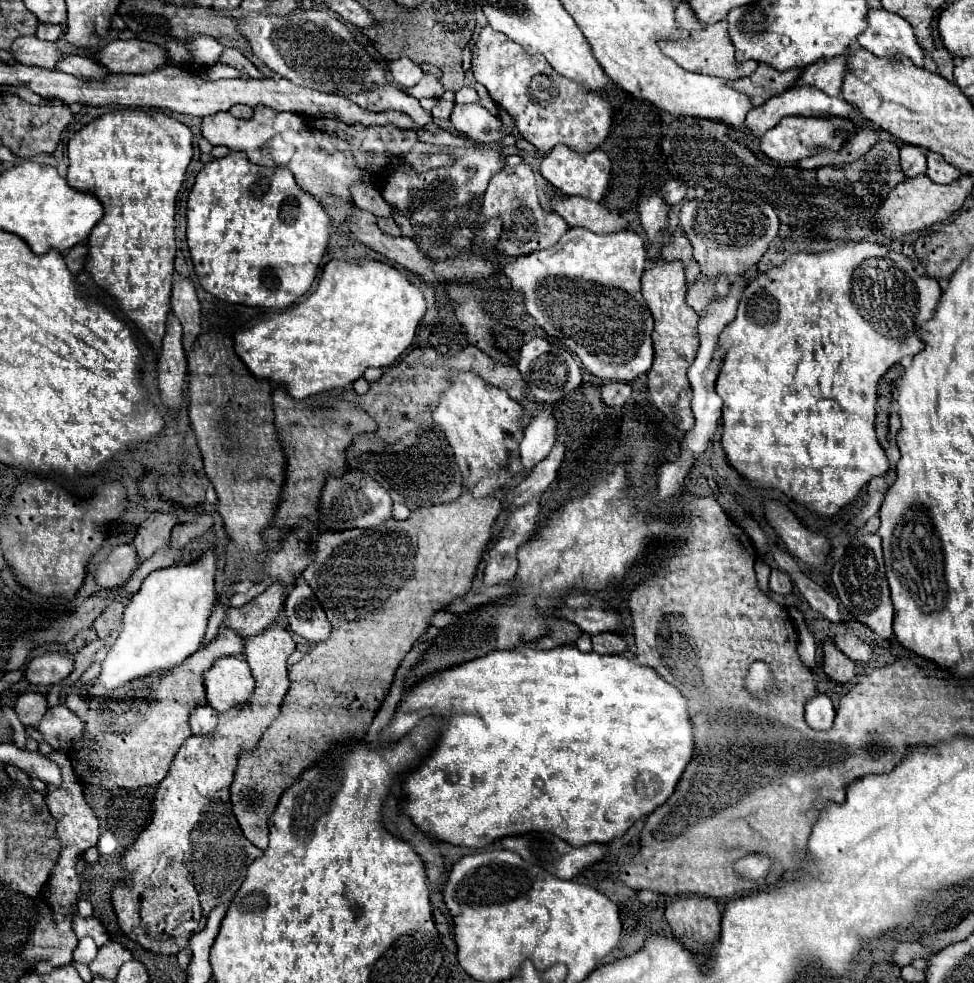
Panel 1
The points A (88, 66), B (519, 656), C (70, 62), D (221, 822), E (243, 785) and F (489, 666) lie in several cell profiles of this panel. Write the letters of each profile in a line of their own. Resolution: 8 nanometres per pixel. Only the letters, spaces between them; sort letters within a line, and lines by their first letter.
A C
B F
D
E

